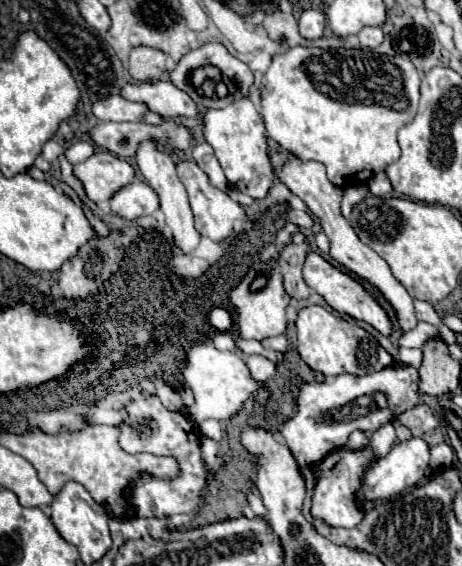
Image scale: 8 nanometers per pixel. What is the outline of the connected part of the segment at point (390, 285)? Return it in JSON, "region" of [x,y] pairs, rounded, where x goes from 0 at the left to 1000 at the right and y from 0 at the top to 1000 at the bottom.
{"region":[[[587,267],[582,270],[587,292],[591,292],[591,306],[595,313],[621,327],[643,348],[652,348],[660,355],[660,362],[669,366],[669,373],[690,387],[703,415],[716,426],[716,454],[725,461],[734,461],[738,468],[747,468],[755,479],[773,482],[777,489],[794,493],[803,504],[812,504],[829,525],[851,539],[851,546],[859,549],[859,564],[872,585],[890,585],[903,574],[898,564],[898,549],[894,549],[894,528],[881,518],[881,511],[851,489],[842,468],[803,440],[794,436],[773,412],[764,408],[760,394],[738,380],[738,330],[721,327],[708,309],[703,309],[703,292],[690,284],[656,284],[647,277],[639,277],[639,270],[621,270],[621,267]]]}

